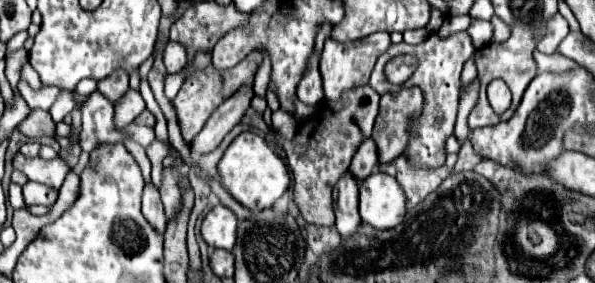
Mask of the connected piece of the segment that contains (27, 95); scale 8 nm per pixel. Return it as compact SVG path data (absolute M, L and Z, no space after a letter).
M27 80L19 82L19 92L23 100L29 104L29 108L41 108L41 110L49 110L61 94L61 90L55 90L55 88L41 88L39 92L33 92Z

